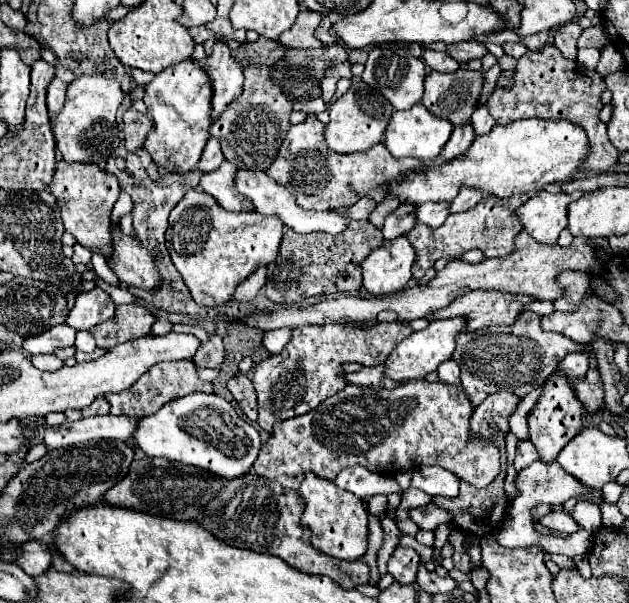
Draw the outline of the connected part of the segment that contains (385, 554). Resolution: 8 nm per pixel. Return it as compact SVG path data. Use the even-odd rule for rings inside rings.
M389 516L381 518L381 528L383 528L383 546L377 554L377 562L379 562L379 572L385 574L387 572L387 562L391 558L393 550L397 548L399 538L403 536L403 532L397 528L397 520L393 520Z

